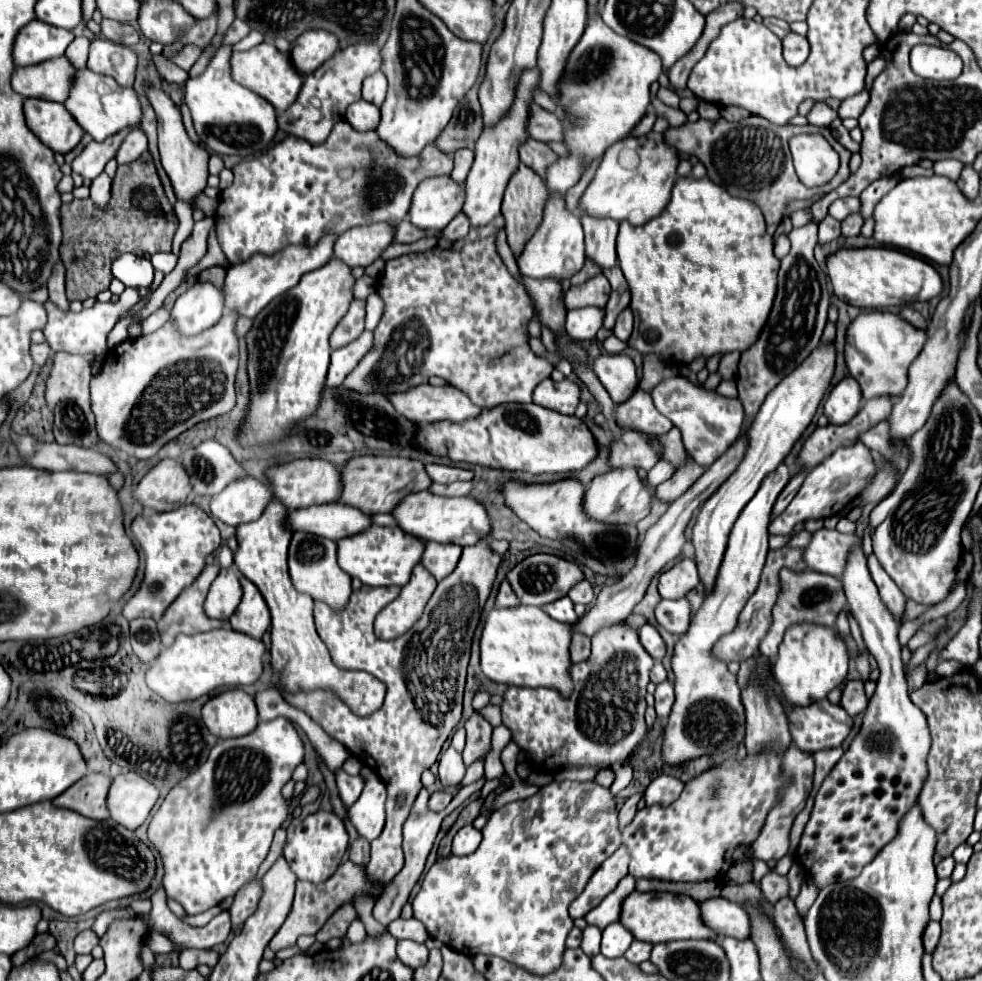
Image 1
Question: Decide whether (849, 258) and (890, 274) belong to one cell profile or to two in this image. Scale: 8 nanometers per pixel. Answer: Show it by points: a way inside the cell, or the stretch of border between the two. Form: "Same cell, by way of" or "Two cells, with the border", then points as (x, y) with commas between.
Same cell, by way of (875, 275)

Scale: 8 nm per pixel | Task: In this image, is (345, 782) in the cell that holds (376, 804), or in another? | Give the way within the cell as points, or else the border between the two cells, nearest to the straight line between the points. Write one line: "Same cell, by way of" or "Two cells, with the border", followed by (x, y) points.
Two cells, with the border (350, 806), (352, 806), (358, 800), (358, 797), (360, 797), (360, 795), (363, 793), (364, 787), (366, 786), (367, 777)

